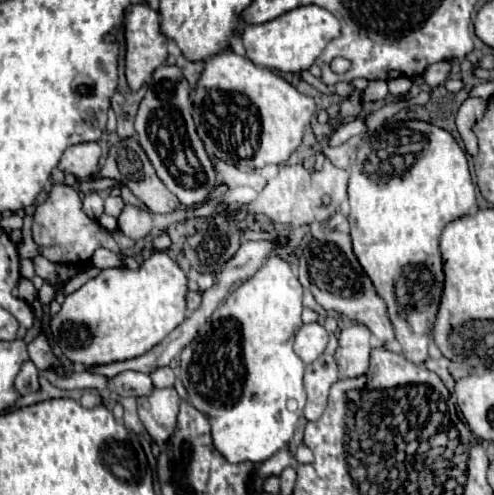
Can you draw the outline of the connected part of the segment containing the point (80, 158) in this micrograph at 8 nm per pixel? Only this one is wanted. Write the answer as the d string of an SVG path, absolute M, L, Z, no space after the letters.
M79 143L71 145L65 149L59 169L63 173L71 173L77 179L89 179L93 177L99 169L99 157L101 157L101 147L97 143Z

